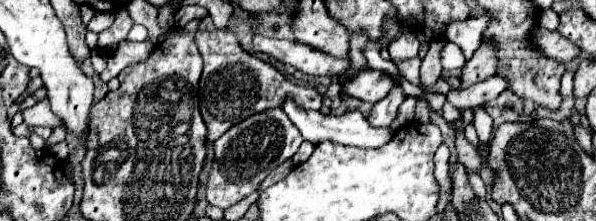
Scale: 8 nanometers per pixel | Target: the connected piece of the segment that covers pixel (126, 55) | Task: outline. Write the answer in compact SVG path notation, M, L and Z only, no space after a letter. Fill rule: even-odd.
M122 42L118 52L114 56L108 58L106 68L100 72L100 80L102 82L110 82L112 78L118 76L118 72L134 62L140 62L148 56L148 52L152 52L152 44L150 42Z

